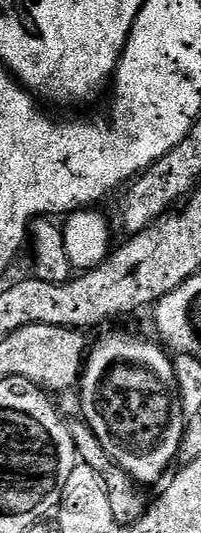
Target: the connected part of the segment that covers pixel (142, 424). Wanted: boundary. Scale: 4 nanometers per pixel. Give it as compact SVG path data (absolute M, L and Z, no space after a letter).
M123 332L105 337L96 348L94 345L90 349L77 385L84 423L97 436L113 462L143 486L155 484L159 479L162 481L168 475L167 467L174 462L175 456L177 460L180 455L184 433L183 405L177 391L172 357L154 339L151 340L126 336Z

